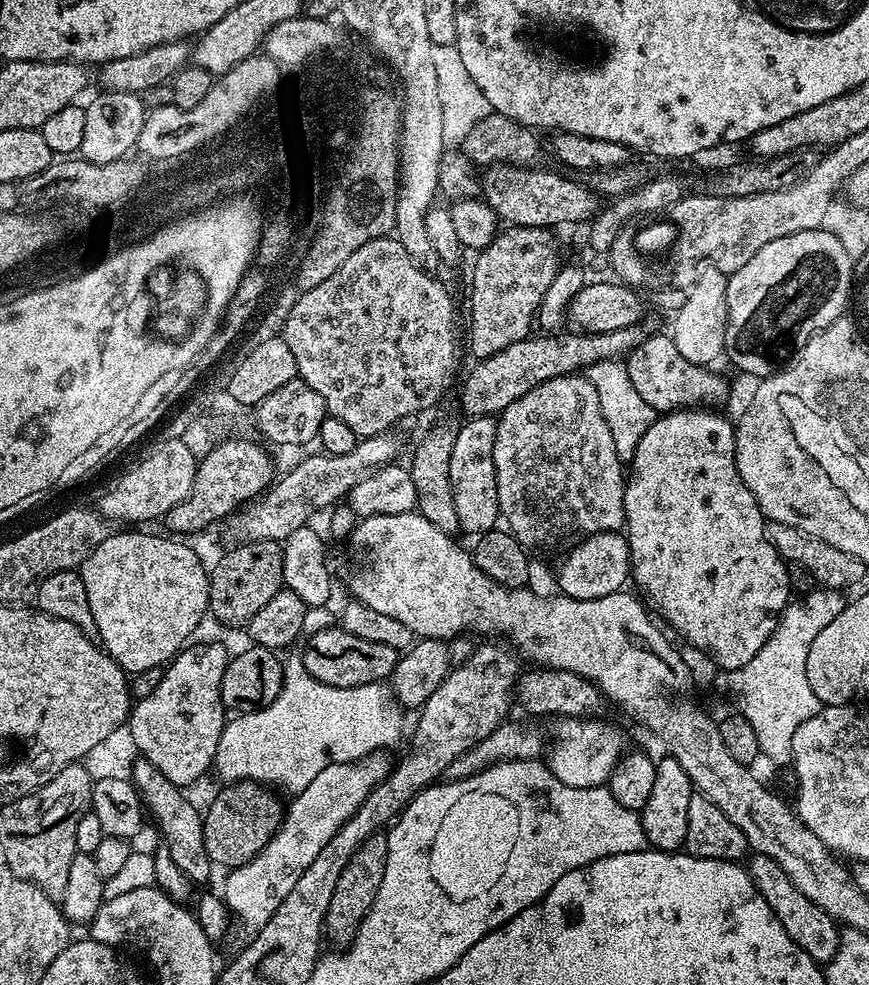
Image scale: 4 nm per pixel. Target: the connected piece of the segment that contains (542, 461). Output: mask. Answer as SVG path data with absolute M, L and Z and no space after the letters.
M587 375L550 378L510 402L496 420L494 466L500 515L507 531L525 549L544 548L567 536L593 536L595 532L618 532L625 527L626 468L618 458L618 450L614 450L610 426L606 426L606 418L602 418L598 390L590 386Z

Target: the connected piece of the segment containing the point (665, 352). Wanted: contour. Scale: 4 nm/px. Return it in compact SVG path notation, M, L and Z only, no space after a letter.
M649 334L633 352L629 352L626 357L630 382L634 382L634 387L638 390L638 395L651 406L658 414L677 411L681 406L720 406L728 396L728 384L711 367L695 364L687 361L678 352L671 335L656 336Z

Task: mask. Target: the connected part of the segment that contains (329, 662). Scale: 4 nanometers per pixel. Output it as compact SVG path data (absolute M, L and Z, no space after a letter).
M329 626L311 633L307 637L302 659L304 669L318 682L326 682L339 688L353 688L387 681L400 661L401 653L383 645L382 642L370 642L357 634L348 633L341 626Z

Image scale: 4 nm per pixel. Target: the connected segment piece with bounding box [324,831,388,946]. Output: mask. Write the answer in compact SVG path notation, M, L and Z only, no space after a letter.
M378 831L370 838L366 838L366 842L362 842L362 846L350 858L350 862L346 862L346 870L342 870L338 886L334 886L334 898L330 898L330 906L324 919L324 936L336 943L333 945L351 945L352 939L356 937L356 931L360 929L360 923L374 906L376 895L384 881L387 861L388 837L383 831Z

